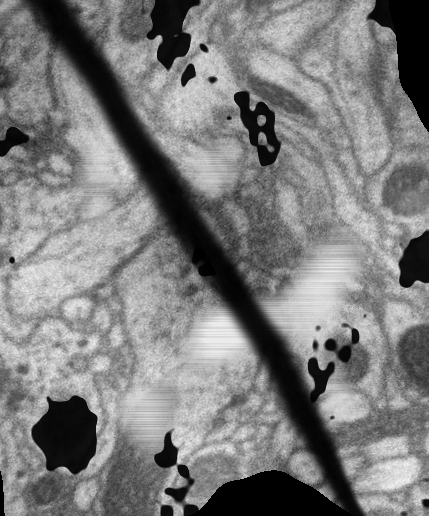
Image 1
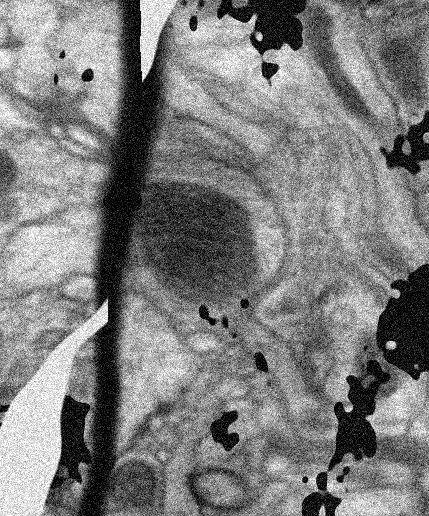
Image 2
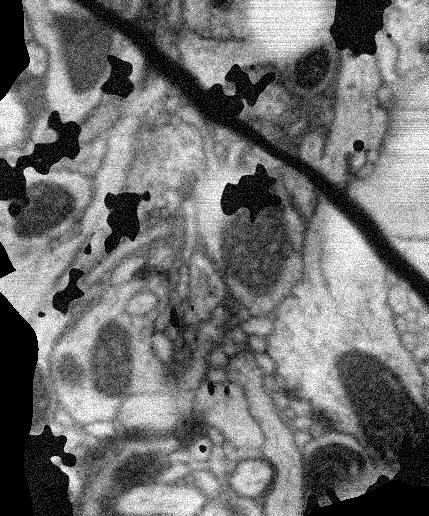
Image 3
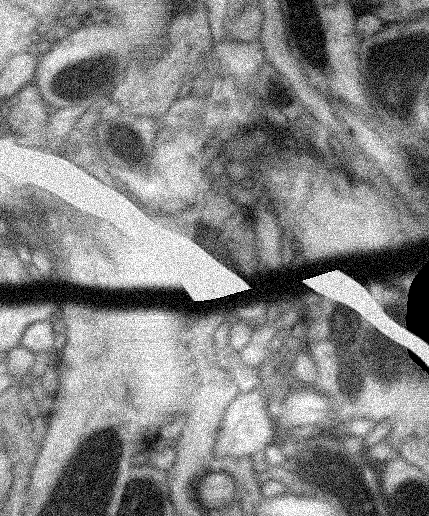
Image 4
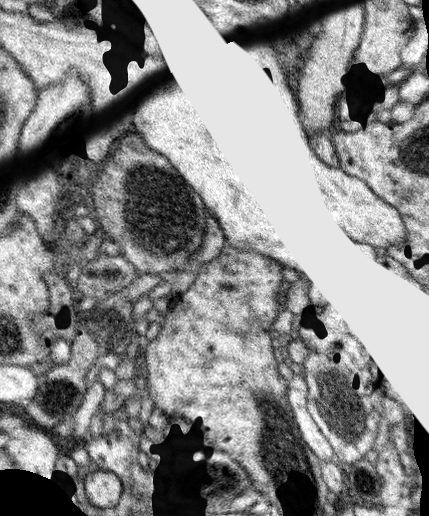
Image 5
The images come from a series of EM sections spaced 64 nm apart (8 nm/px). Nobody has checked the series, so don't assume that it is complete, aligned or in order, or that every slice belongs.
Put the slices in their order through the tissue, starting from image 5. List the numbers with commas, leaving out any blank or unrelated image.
5, 1, 2, 3, 4

